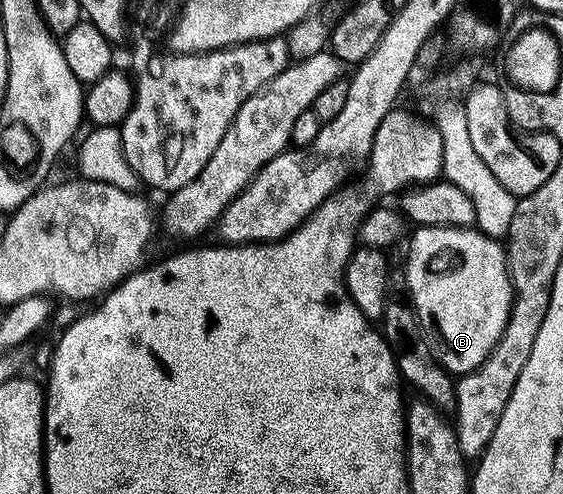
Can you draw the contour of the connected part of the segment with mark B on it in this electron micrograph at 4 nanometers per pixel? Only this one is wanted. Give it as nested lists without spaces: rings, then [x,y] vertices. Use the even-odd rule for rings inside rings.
[[[430,227],[415,230],[408,245],[408,293],[424,339],[442,368],[453,375],[474,371],[498,343],[512,310],[512,280],[508,274],[508,254],[495,237],[488,237],[476,227]]]

